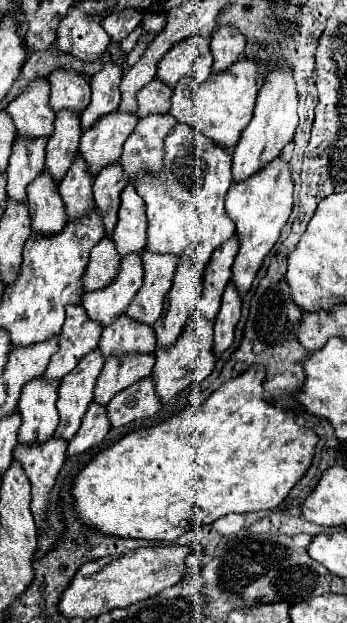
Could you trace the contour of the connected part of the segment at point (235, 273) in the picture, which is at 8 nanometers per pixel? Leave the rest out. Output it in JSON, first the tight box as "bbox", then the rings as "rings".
{"bbox":[226,159,292,297],"rings":[[[274,159],[268,167],[258,171],[254,177],[242,183],[232,183],[226,195],[226,213],[236,223],[236,237],[240,243],[240,251],[236,255],[236,261],[232,265],[232,285],[236,287],[240,297],[246,297],[246,293],[252,287],[252,281],[262,267],[264,257],[270,253],[274,243],[280,237],[280,231],[290,217],[292,211],[292,177],[290,167],[282,159]]]}

